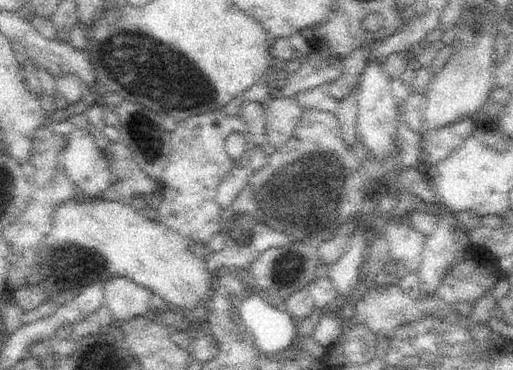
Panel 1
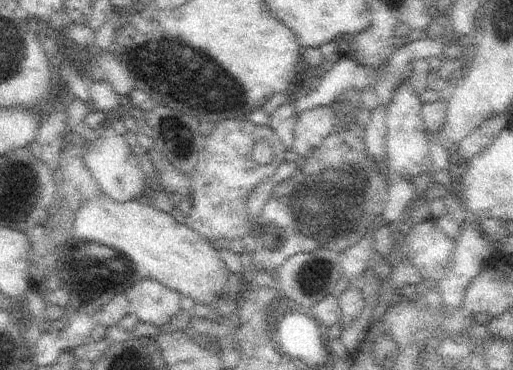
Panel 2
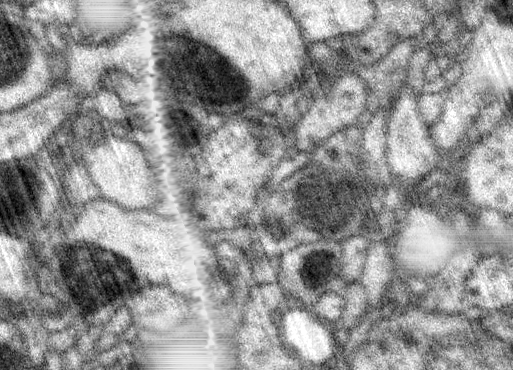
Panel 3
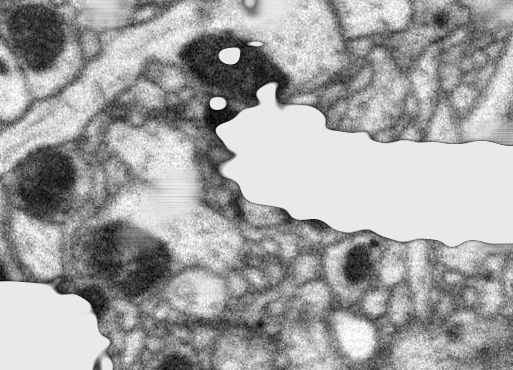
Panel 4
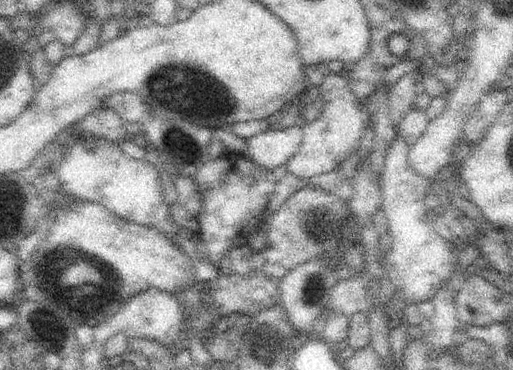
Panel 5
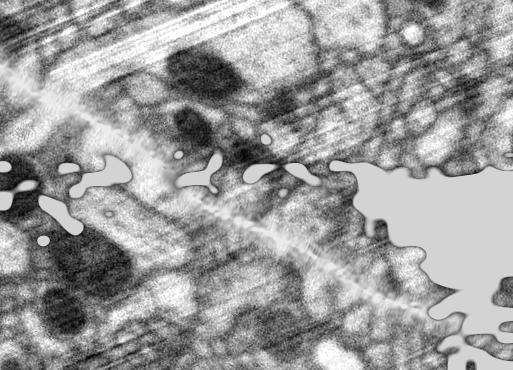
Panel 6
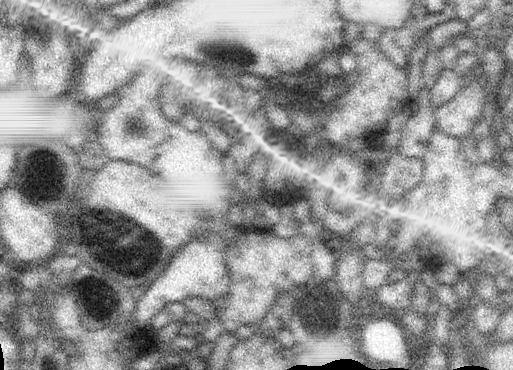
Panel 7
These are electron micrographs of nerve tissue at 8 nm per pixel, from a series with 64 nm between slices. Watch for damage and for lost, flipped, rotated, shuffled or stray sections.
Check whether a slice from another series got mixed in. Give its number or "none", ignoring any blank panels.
none

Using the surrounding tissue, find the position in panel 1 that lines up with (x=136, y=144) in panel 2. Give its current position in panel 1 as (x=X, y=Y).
(x=110, y=141)

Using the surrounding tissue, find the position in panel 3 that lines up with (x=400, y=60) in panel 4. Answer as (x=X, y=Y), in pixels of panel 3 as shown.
(x=365, y=67)

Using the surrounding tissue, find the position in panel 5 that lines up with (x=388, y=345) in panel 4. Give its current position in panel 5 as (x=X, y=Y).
(x=341, y=369)

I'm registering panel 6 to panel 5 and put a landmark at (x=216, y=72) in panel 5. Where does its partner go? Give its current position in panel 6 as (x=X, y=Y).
(x=225, y=54)

